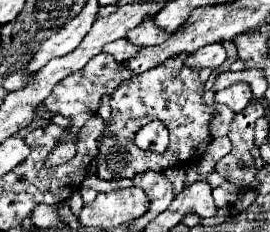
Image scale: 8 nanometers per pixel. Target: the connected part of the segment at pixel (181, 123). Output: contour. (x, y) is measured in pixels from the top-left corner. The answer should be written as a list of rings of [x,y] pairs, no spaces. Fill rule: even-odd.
[[[178,55],[146,73],[134,75],[110,95],[112,117],[104,129],[100,153],[96,157],[100,179],[132,179],[136,173],[148,169],[164,171],[166,167],[194,163],[204,155],[210,143],[208,119],[214,109],[202,103],[204,83],[198,79],[198,71],[182,67],[182,59],[186,59],[186,55]],[[154,119],[164,121],[170,131],[170,145],[164,153],[142,151],[132,143],[134,133]]]

